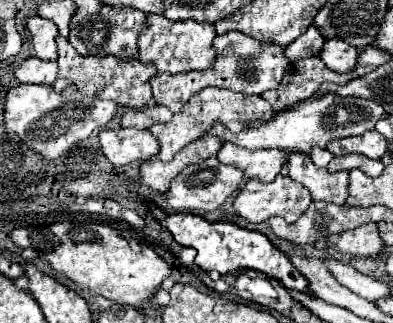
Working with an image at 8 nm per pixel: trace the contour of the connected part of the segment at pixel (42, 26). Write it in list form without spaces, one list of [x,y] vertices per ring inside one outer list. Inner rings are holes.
[[[32,16],[28,18],[28,32],[32,34],[32,46],[34,46],[34,54],[42,60],[56,60],[56,42],[54,38],[58,36],[58,28],[54,22],[44,20],[40,16]]]

